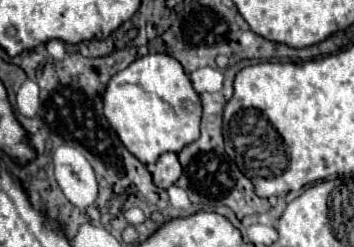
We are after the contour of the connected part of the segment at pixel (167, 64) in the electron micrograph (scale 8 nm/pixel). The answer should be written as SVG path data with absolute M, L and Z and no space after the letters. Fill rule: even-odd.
M145 55L113 75L107 83L103 105L105 117L119 135L121 143L145 165L155 163L165 151L179 153L185 145L199 137L203 111L199 93L193 89L181 63L171 55ZM185 101L191 101L191 105L185 107Z

